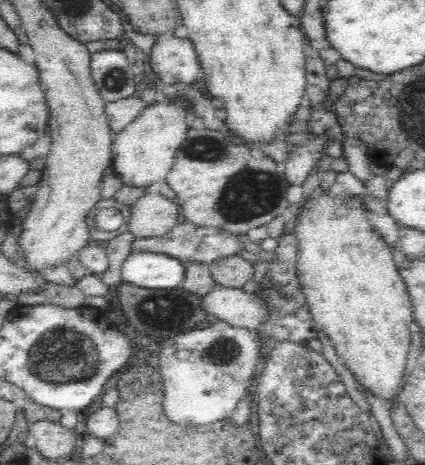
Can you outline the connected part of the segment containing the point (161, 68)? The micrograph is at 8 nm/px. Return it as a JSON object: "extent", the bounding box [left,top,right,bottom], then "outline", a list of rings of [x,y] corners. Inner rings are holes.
{"extent":[150,37,203,83],"outline":[[[162,37],[150,55],[153,71],[161,76],[192,83],[203,74],[203,62],[191,38]]]}

